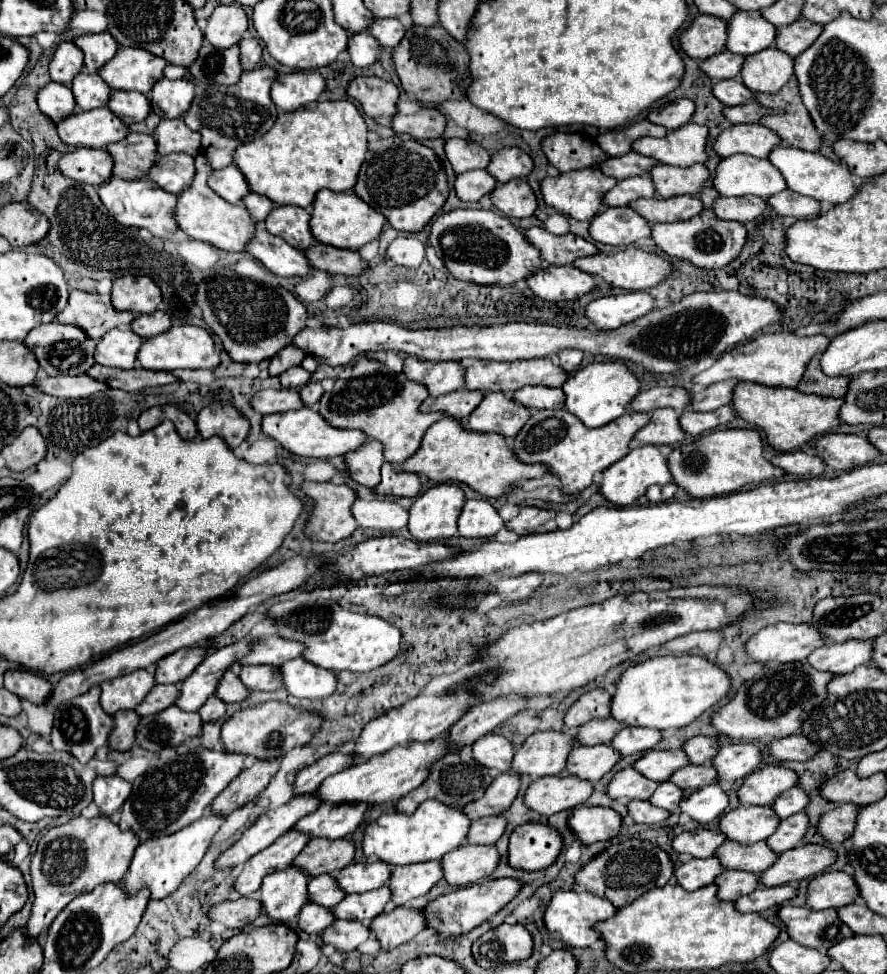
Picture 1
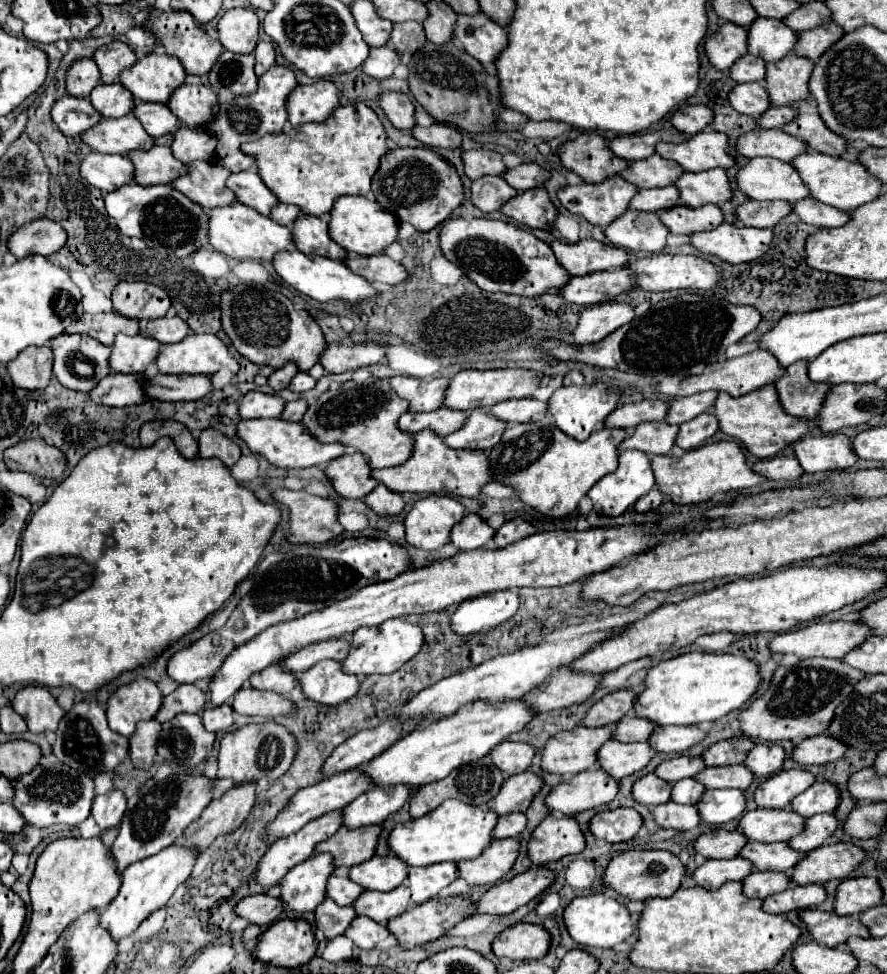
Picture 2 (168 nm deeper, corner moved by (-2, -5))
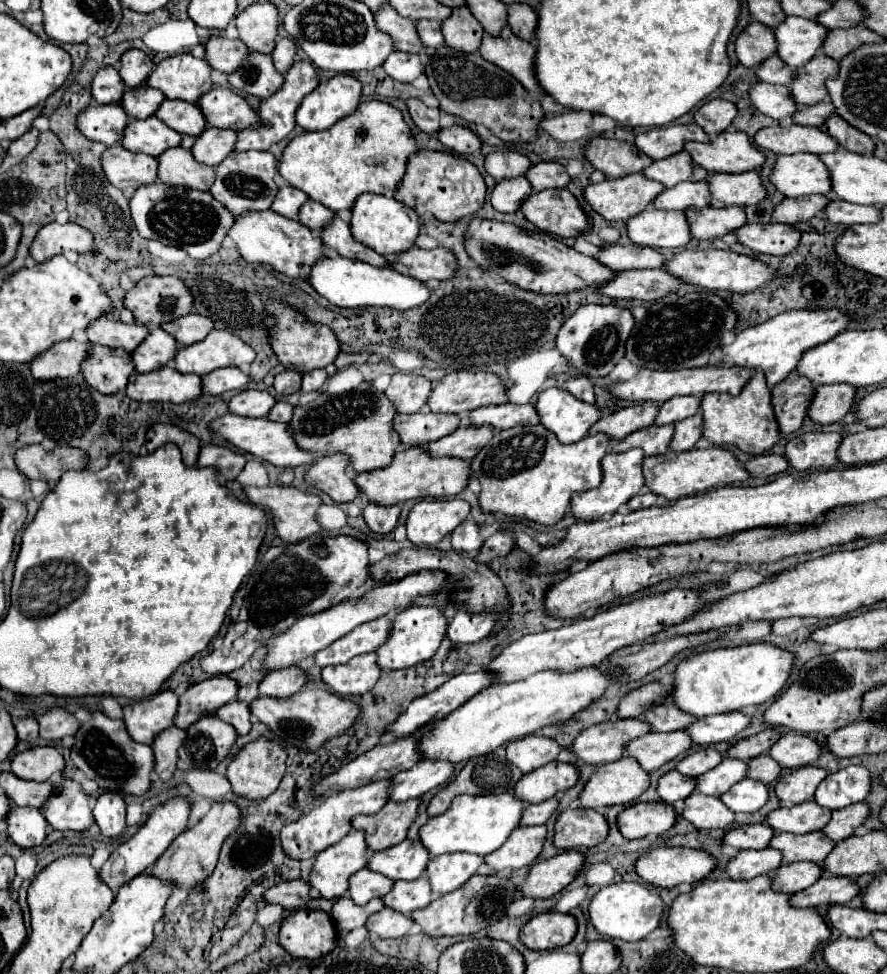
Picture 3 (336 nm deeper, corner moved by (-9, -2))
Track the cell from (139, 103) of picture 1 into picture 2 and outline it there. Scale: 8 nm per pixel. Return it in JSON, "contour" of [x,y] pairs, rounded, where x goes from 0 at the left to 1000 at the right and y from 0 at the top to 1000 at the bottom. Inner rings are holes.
{"contour":[[[153,105],[149,117],[160,125],[162,133],[169,140],[183,140],[189,136],[196,136],[203,131],[203,123],[189,113],[185,107],[171,107],[171,105]]]}

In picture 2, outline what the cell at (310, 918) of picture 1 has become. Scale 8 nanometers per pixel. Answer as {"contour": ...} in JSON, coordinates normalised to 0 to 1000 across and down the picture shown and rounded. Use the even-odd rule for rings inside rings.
{"contour":[[[368,922],[354,934],[354,940],[356,940],[356,947],[354,947],[356,955],[365,959],[370,965],[374,965],[395,951],[395,947],[401,943],[401,936],[397,930],[381,930],[372,922]]]}

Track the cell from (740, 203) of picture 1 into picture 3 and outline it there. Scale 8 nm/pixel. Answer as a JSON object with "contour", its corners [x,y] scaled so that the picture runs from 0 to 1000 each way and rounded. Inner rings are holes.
{"contour":[[[914,200],[914,202],[899,202],[899,204],[883,204],[883,208],[874,215],[871,227],[896,231],[901,227],[912,227],[921,219],[926,219],[937,204],[930,200]]]}

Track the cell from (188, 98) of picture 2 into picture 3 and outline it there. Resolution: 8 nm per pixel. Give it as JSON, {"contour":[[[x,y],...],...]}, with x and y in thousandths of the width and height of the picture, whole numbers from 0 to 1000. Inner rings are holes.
{"contour":[[[242,89],[229,98],[224,110],[229,112],[236,130],[274,134],[274,130],[287,130],[287,126],[292,126],[287,112],[272,98],[254,89]]]}

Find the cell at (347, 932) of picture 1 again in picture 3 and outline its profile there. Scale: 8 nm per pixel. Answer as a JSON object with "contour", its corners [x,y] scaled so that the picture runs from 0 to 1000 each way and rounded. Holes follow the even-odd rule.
{"contour":[[[434,931],[414,944],[414,954],[416,954],[416,958],[421,958],[430,964],[448,964],[448,962],[459,960],[459,956],[463,954],[466,948],[468,946],[461,939],[454,939],[450,935],[445,937],[439,931]]]}

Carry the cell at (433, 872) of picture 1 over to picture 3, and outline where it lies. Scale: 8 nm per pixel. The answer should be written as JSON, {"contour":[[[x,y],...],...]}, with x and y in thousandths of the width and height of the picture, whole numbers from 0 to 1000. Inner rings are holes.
{"contour":[[[531,876],[486,880],[481,888],[486,913],[490,917],[506,917],[517,913],[531,898],[536,898],[542,886],[545,886],[545,880],[531,878]]]}

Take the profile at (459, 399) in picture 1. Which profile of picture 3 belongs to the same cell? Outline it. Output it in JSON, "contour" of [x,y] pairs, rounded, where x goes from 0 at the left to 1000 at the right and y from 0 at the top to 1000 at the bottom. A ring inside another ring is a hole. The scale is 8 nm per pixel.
{"contour":[[[472,422],[463,426],[445,426],[443,438],[457,459],[477,459],[493,453],[517,438],[517,426],[499,426],[486,422]]]}

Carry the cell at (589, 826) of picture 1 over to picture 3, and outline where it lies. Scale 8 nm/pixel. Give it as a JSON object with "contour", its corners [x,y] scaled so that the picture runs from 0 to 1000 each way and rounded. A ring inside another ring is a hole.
{"contour":[[[716,824],[698,835],[696,849],[705,861],[723,861],[729,857],[747,857],[763,845],[766,835],[759,826],[738,824]]]}

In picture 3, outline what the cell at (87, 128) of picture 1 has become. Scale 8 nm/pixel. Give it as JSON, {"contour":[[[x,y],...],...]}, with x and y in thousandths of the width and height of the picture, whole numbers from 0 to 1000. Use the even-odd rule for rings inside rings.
{"contour":[[[168,120],[168,122],[161,122],[161,124],[148,122],[143,132],[141,132],[136,149],[145,155],[166,153],[166,155],[157,155],[157,157],[179,161],[186,153],[202,151],[204,143],[206,143],[206,139],[195,134],[186,126],[182,126],[182,122]]]}

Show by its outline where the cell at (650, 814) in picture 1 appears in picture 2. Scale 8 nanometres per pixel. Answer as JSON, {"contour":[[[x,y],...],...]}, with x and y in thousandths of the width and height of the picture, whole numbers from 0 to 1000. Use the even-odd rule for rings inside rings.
{"contour":[[[751,823],[735,830],[735,838],[742,848],[760,852],[778,852],[789,846],[785,828],[769,828],[762,823]]]}

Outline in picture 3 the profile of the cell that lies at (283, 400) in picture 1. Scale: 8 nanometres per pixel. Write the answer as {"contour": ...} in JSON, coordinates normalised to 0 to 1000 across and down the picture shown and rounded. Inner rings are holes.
{"contour":[[[276,399],[258,412],[258,422],[274,428],[299,428],[308,416],[310,410],[301,401]]]}

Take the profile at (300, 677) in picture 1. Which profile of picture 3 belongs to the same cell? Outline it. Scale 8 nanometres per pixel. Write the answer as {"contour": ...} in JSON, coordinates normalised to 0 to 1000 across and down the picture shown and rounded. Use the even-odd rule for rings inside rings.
{"contour":[[[423,670],[405,672],[387,683],[364,685],[364,699],[382,714],[409,714],[423,705],[430,695],[430,687]]]}

